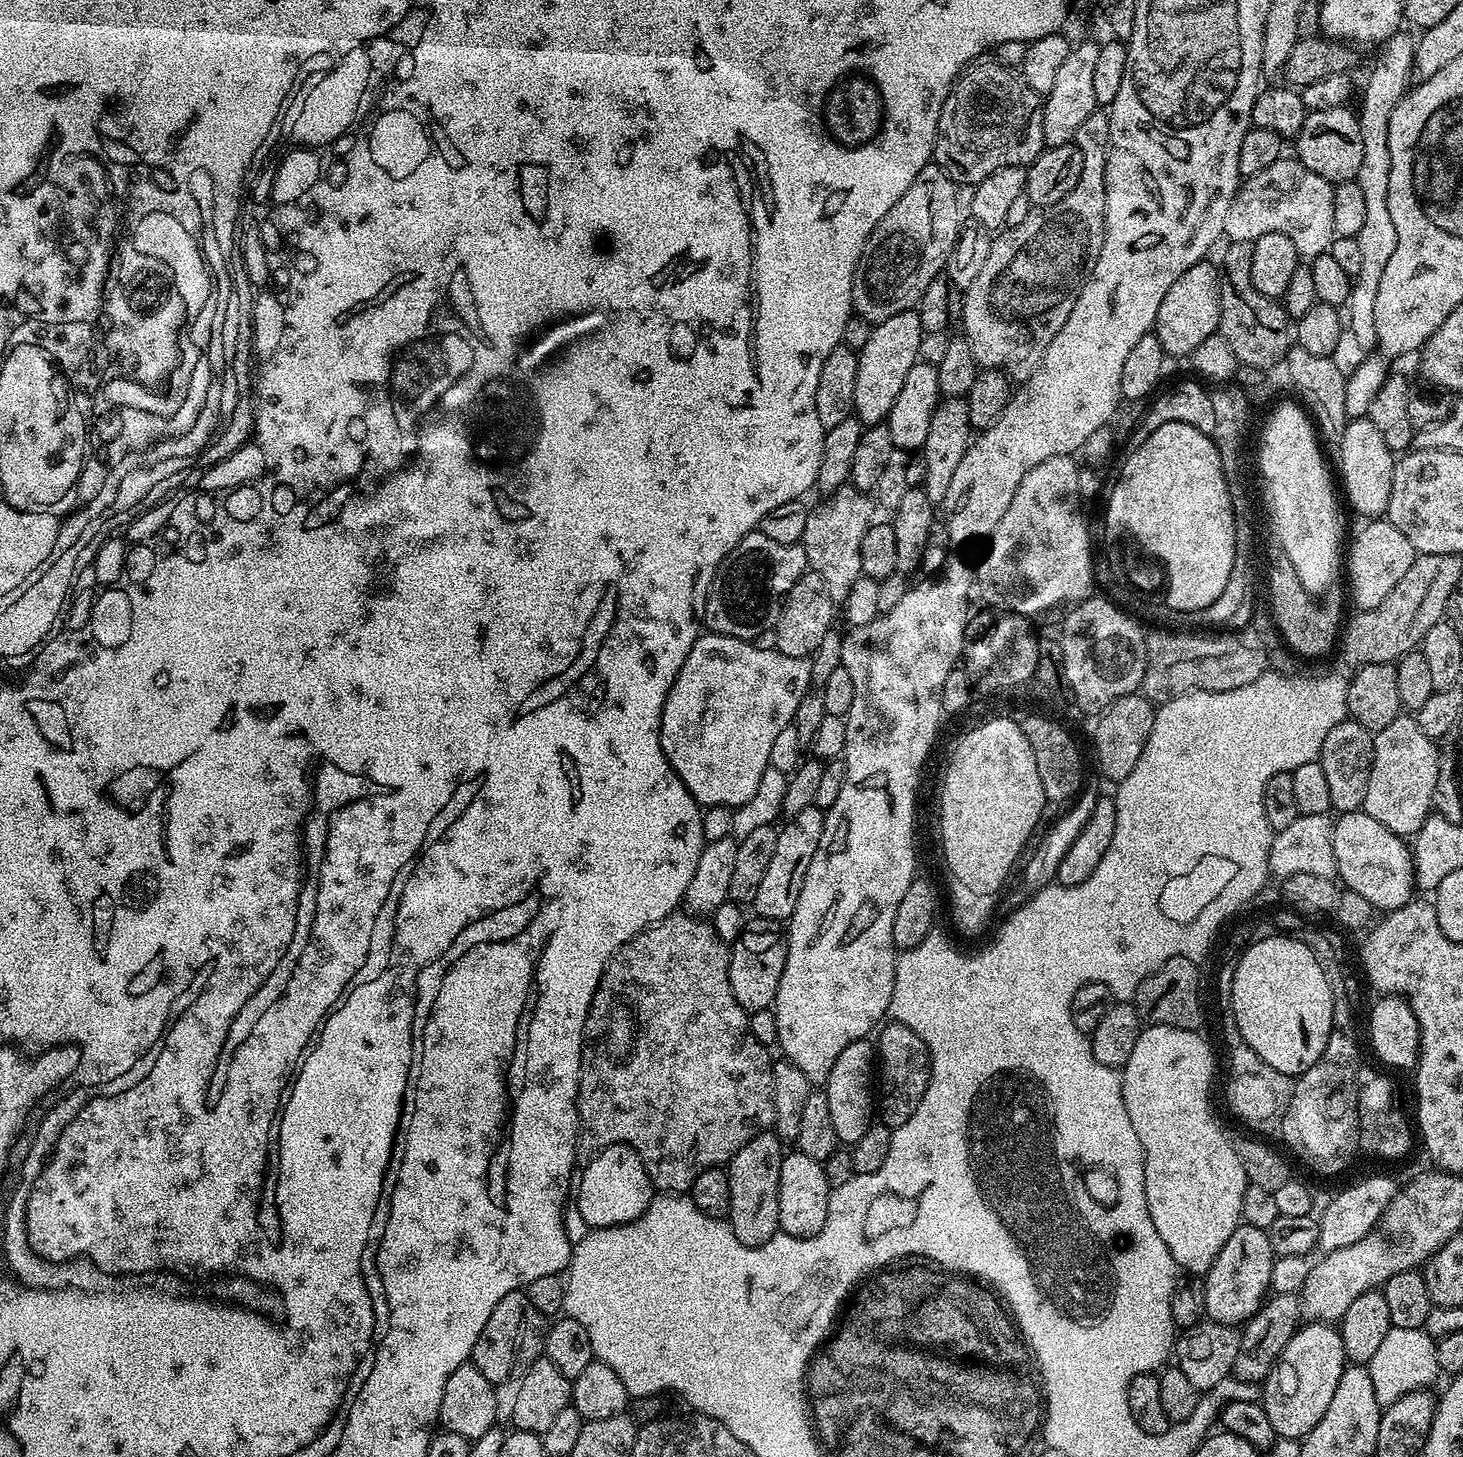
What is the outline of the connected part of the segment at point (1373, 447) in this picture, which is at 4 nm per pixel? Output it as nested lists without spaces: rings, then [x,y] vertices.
[[[1358,416],[1349,419],[1346,430],[1342,434],[1338,445],[1338,451],[1340,451],[1340,476],[1338,472],[1338,480],[1344,483],[1344,492],[1348,495],[1348,504],[1357,512],[1358,515],[1364,516],[1360,518],[1380,518],[1388,511],[1388,503],[1390,502],[1390,486],[1392,485],[1392,479],[1394,478],[1394,470],[1396,469],[1396,460],[1394,459],[1394,453],[1390,450],[1390,446],[1386,446],[1386,441],[1382,438],[1381,432],[1374,427],[1374,422],[1370,422],[1367,416]]]

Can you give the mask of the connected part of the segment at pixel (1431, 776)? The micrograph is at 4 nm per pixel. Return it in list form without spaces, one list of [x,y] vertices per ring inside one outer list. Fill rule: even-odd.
[[[1402,714],[1386,726],[1386,730],[1375,733],[1373,739],[1373,764],[1370,766],[1369,785],[1362,811],[1370,814],[1374,822],[1382,822],[1386,830],[1390,830],[1396,836],[1415,838],[1418,830],[1422,830],[1422,822],[1433,815],[1432,799],[1434,798],[1434,786],[1438,786],[1438,762],[1440,750],[1437,741],[1431,740],[1422,730],[1418,730],[1418,722],[1415,715]]]

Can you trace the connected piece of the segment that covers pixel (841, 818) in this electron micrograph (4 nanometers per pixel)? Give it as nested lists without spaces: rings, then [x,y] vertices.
[[[953,554],[948,557],[948,561],[944,564],[941,572],[935,573],[934,578],[924,578],[921,584],[913,583],[909,587],[908,593],[898,602],[898,606],[894,606],[894,610],[882,612],[876,617],[874,622],[870,622],[865,628],[852,628],[849,631],[849,636],[845,635],[840,642],[840,663],[843,668],[850,670],[850,678],[854,678],[854,702],[850,706],[847,717],[844,720],[846,726],[846,746],[844,747],[843,762],[846,766],[846,778],[848,779],[842,786],[842,794],[838,794],[837,800],[834,801],[834,806],[826,809],[824,818],[824,829],[822,830],[822,838],[818,842],[818,850],[814,850],[814,859],[810,861],[810,870],[806,870],[806,878],[802,882],[802,894],[798,894],[798,902],[794,906],[794,914],[786,921],[786,939],[788,941],[788,953],[786,954],[786,966],[782,970],[782,982],[778,982],[778,994],[776,995],[776,1003],[774,1011],[778,1018],[778,1038],[776,1044],[781,1048],[783,1059],[788,1060],[794,1066],[798,1066],[798,1070],[802,1070],[802,1074],[806,1074],[808,1081],[813,1086],[820,1086],[827,1081],[830,1070],[834,1070],[834,1062],[838,1062],[838,1054],[842,1054],[842,1050],[846,1050],[846,1046],[850,1046],[850,1042],[855,1040],[863,1040],[869,1035],[868,1031],[872,1027],[875,1029],[877,1025],[885,1019],[888,1007],[890,1006],[890,998],[894,990],[894,974],[896,973],[896,958],[898,950],[894,946],[894,914],[898,914],[898,902],[902,902],[902,894],[906,894],[906,890],[910,890],[910,882],[917,879],[916,872],[916,787],[920,784],[920,771],[924,768],[924,759],[928,756],[928,751],[932,748],[932,743],[936,740],[936,731],[940,728],[940,719],[942,713],[940,711],[940,695],[942,694],[942,686],[946,683],[946,674],[950,674],[950,670],[957,667],[958,661],[961,659],[964,650],[964,631],[968,629],[968,621],[970,619],[970,611],[968,612],[968,595],[973,595],[974,592],[974,568],[970,563],[967,564],[959,554]]]

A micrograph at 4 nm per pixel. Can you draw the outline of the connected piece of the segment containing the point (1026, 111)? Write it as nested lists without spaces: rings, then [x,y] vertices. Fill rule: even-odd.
[[[991,55],[978,56],[960,71],[946,102],[942,102],[936,144],[932,147],[934,163],[958,186],[975,186],[982,178],[990,178],[994,170],[1002,170],[1002,166],[1029,166],[1046,148],[1042,134],[1043,113],[1041,93],[1035,92],[1017,69],[998,62]]]

